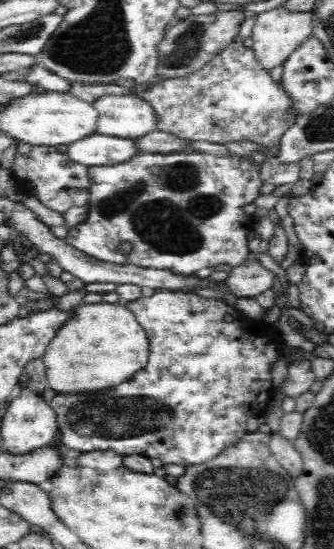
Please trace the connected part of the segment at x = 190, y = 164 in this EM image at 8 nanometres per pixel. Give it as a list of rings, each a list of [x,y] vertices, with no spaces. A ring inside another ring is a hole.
[[[180,152],[180,154],[147,154],[138,156],[137,159],[130,160],[128,164],[118,164],[115,166],[94,166],[90,167],[89,175],[91,180],[90,185],[90,200],[89,213],[85,222],[74,226],[69,230],[65,241],[74,246],[79,251],[85,252],[88,256],[93,256],[95,259],[111,262],[114,264],[130,263],[138,265],[142,268],[168,269],[176,274],[195,274],[197,270],[204,267],[215,267],[218,264],[230,264],[238,266],[244,262],[244,258],[248,256],[250,248],[248,247],[248,230],[258,229],[259,223],[256,217],[244,211],[248,204],[252,204],[261,194],[260,188],[264,184],[264,164],[263,161],[256,155],[251,158],[246,156],[238,156],[238,154],[192,154],[189,152]],[[128,241],[133,245],[133,249],[129,254],[123,254],[117,250],[121,242]]]

